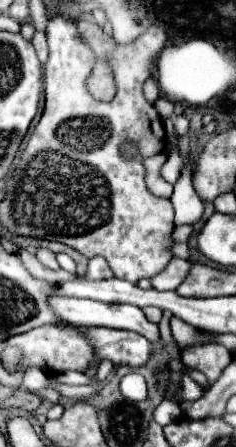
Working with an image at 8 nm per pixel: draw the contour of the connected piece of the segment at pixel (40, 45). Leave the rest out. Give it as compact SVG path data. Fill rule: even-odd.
M35 32L35 36L33 36L31 42L33 42L35 50L37 50L37 56L39 56L41 64L45 64L45 62L47 62L47 42L45 42L45 32Z

